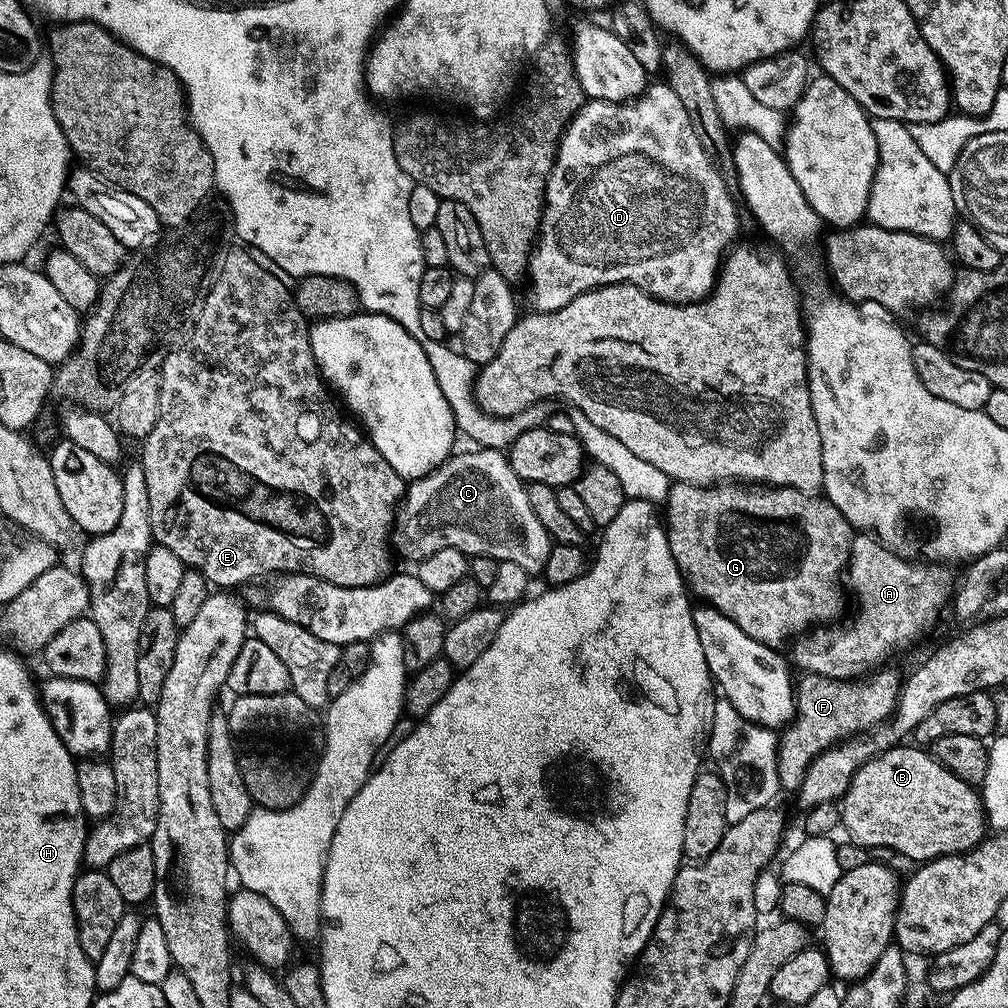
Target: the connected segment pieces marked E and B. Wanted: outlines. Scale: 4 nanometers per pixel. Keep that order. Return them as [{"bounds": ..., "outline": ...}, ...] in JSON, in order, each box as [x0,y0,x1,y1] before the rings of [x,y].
[{"bounds":[142,246,406,590],"outline":[[[244,246],[239,247],[232,248],[225,254],[224,265],[218,268],[216,280],[212,283],[212,287],[207,289],[206,299],[202,304],[203,311],[200,313],[198,324],[202,329],[202,336],[204,332],[208,341],[201,348],[185,346],[170,354],[170,358],[166,358],[158,373],[160,378],[158,422],[154,430],[150,430],[150,434],[142,440],[144,444],[142,465],[146,476],[147,493],[150,496],[152,539],[176,554],[191,571],[202,573],[209,585],[220,590],[236,590],[239,584],[244,584],[255,576],[271,577],[273,574],[290,572],[305,572],[307,576],[317,576],[338,586],[351,588],[379,584],[394,572],[393,557],[390,555],[390,533],[396,523],[400,502],[404,498],[406,482],[394,470],[394,466],[390,466],[390,462],[382,458],[382,454],[372,445],[367,435],[345,415],[341,405],[328,397],[329,389],[326,387],[324,377],[320,375],[320,367],[316,364],[310,346],[309,321],[296,304],[289,281],[273,271],[255,251]]]},{"bounds":[838,747,986,862],"outline":[[[904,747],[888,748],[851,773],[844,801],[838,804],[845,837],[869,850],[893,848],[915,862],[958,856],[976,847],[986,836],[981,793],[946,770],[931,751]]]}]

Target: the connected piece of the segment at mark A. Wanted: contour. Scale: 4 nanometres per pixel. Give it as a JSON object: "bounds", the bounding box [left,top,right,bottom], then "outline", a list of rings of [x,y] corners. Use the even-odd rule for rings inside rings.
{"bounds":[791,533,956,682],"outline":[[[855,533],[844,578],[856,598],[858,612],[847,630],[820,626],[801,633],[791,643],[791,663],[811,675],[850,682],[875,669],[892,652],[916,641],[935,622],[942,606],[949,603],[956,578],[945,563],[912,563],[885,547],[872,533]]]}

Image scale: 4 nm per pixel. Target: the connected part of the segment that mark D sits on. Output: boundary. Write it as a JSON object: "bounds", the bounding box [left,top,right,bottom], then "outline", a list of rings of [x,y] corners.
{"bounds":[526,83,737,312],"outline":[[[649,83],[647,89],[635,100],[626,100],[623,104],[613,100],[588,100],[565,128],[560,144],[556,147],[556,160],[548,175],[538,243],[528,257],[526,285],[528,284],[529,290],[532,291],[531,307],[537,312],[557,312],[562,310],[562,306],[566,306],[566,302],[574,302],[578,294],[607,284],[632,284],[653,296],[655,300],[664,300],[668,304],[692,304],[696,300],[703,300],[715,286],[716,277],[720,275],[720,265],[730,245],[737,239],[736,212],[732,209],[732,198],[734,200],[733,193],[724,184],[713,159],[700,143],[696,128],[691,124],[690,114],[668,83]]]}

